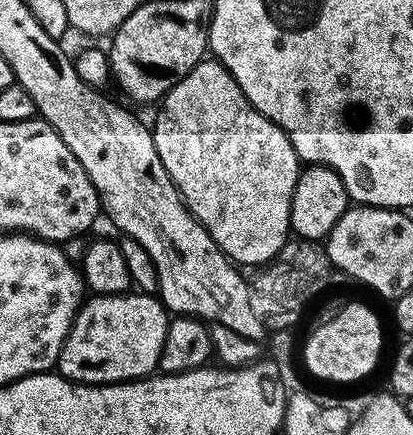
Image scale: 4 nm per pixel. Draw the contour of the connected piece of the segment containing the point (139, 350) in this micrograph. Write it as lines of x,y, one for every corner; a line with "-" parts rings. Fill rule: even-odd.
128,292
88,297
79,307
69,336
59,353
58,373
71,382
81,382
85,386
108,386
114,382
136,382
139,378
146,378
156,373
168,321
167,307
158,297
150,294

